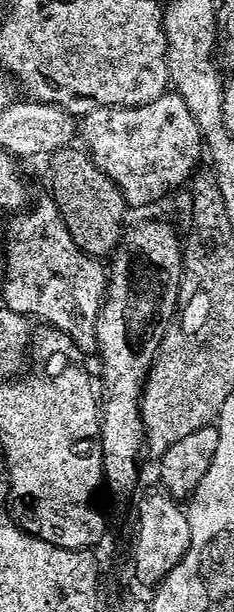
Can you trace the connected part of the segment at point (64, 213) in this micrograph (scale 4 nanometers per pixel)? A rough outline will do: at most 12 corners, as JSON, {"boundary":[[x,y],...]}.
{"boundary":[[77,145],[48,156],[53,203],[85,255],[126,226],[121,190]]}

